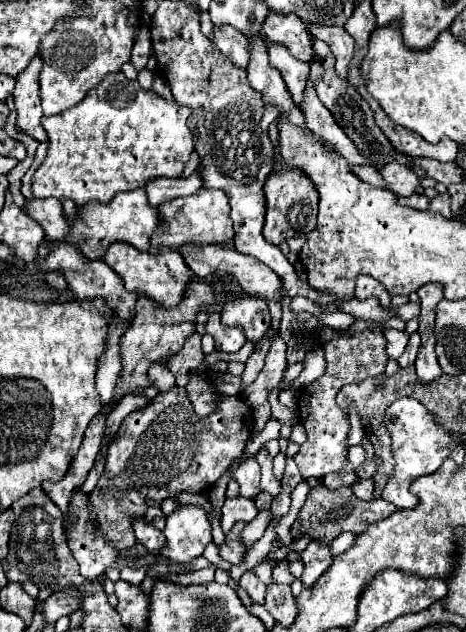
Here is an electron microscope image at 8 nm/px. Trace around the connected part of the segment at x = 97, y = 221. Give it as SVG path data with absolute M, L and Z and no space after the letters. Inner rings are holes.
M136 188L130 192L116 194L114 200L106 204L92 202L92 204L86 204L82 210L78 210L78 218L72 222L72 234L68 236L68 240L74 242L84 256L98 260L98 258L104 258L108 246L114 242L128 242L142 252L148 252L152 234L160 226L162 226L160 210L148 202L144 188Z

